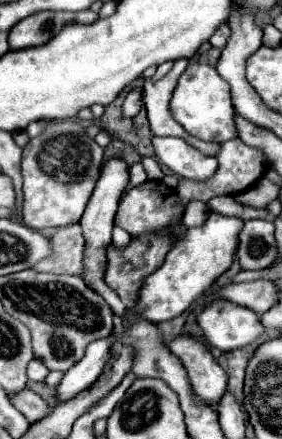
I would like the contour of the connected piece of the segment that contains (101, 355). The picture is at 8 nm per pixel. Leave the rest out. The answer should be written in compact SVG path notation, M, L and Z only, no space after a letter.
M113 336L97 340L87 346L85 356L77 362L77 366L73 366L63 376L61 384L57 386L57 396L55 396L57 402L65 402L69 398L75 398L79 392L87 390L99 378L105 362L109 360L111 342L113 342Z

